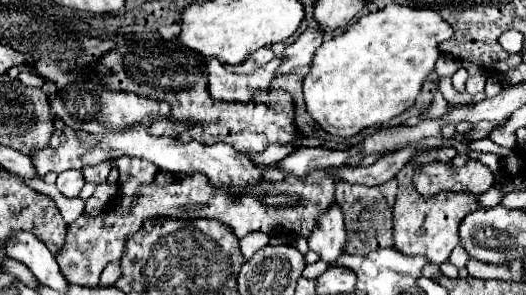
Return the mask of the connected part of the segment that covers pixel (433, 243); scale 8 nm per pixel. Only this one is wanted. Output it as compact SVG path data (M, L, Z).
M409 164L395 176L399 182L397 200L393 206L393 240L395 248L403 254L423 254L431 264L443 264L453 248L459 244L459 222L467 214L479 208L479 198L463 192L439 192L437 196L425 200L413 186L413 174Z

